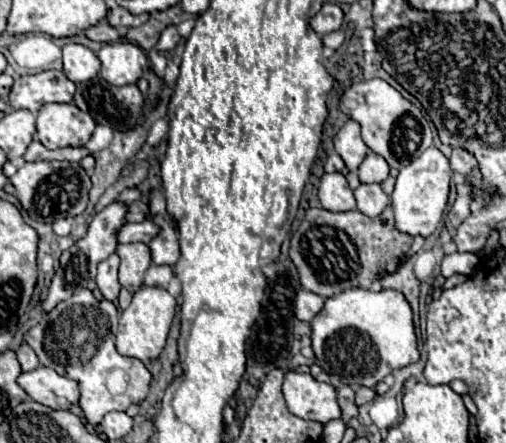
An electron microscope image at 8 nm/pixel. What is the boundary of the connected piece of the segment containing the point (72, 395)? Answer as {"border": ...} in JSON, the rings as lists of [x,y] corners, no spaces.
{"border":[[[38,367],[18,377],[18,385],[38,403],[52,409],[68,409],[78,403],[78,383],[58,375],[54,369]]]}

